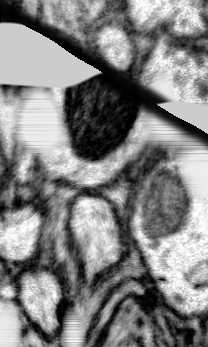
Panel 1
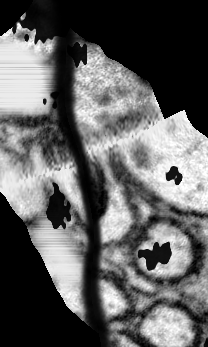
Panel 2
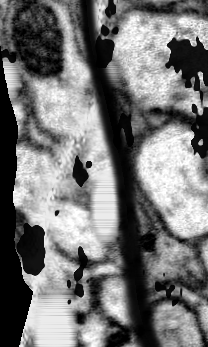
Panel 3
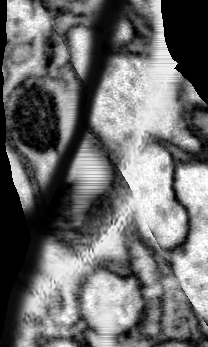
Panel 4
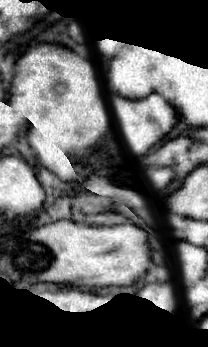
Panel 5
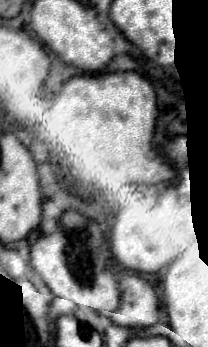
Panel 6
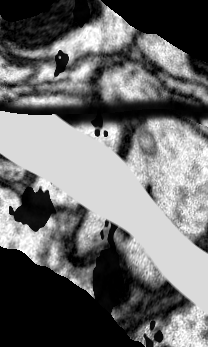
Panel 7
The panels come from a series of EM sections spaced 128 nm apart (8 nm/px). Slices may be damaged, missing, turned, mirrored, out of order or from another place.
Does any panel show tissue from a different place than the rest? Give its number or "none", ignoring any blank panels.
none

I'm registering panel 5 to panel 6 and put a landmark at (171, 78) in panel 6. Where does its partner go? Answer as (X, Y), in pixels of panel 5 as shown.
(37, 31)

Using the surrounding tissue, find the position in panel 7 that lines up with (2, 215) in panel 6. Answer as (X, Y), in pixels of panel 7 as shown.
(140, 87)

